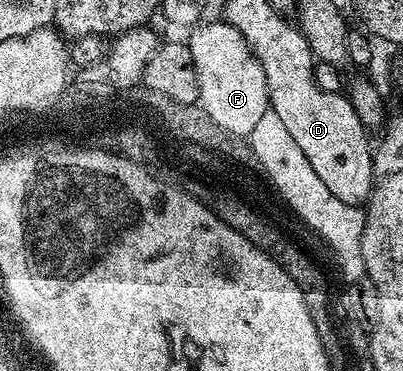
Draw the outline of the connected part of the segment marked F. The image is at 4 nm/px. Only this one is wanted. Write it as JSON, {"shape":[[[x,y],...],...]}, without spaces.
{"shape":[[[223,21],[208,22],[201,22],[191,28],[187,36],[196,63],[203,69],[212,67],[212,79],[203,77],[198,81],[198,86],[203,88],[201,101],[207,103],[208,111],[215,116],[215,123],[221,126],[224,132],[235,137],[251,136],[254,125],[258,125],[262,115],[270,109],[268,78],[262,65],[257,63],[250,45],[242,37],[242,33],[234,29],[234,25]]]}

